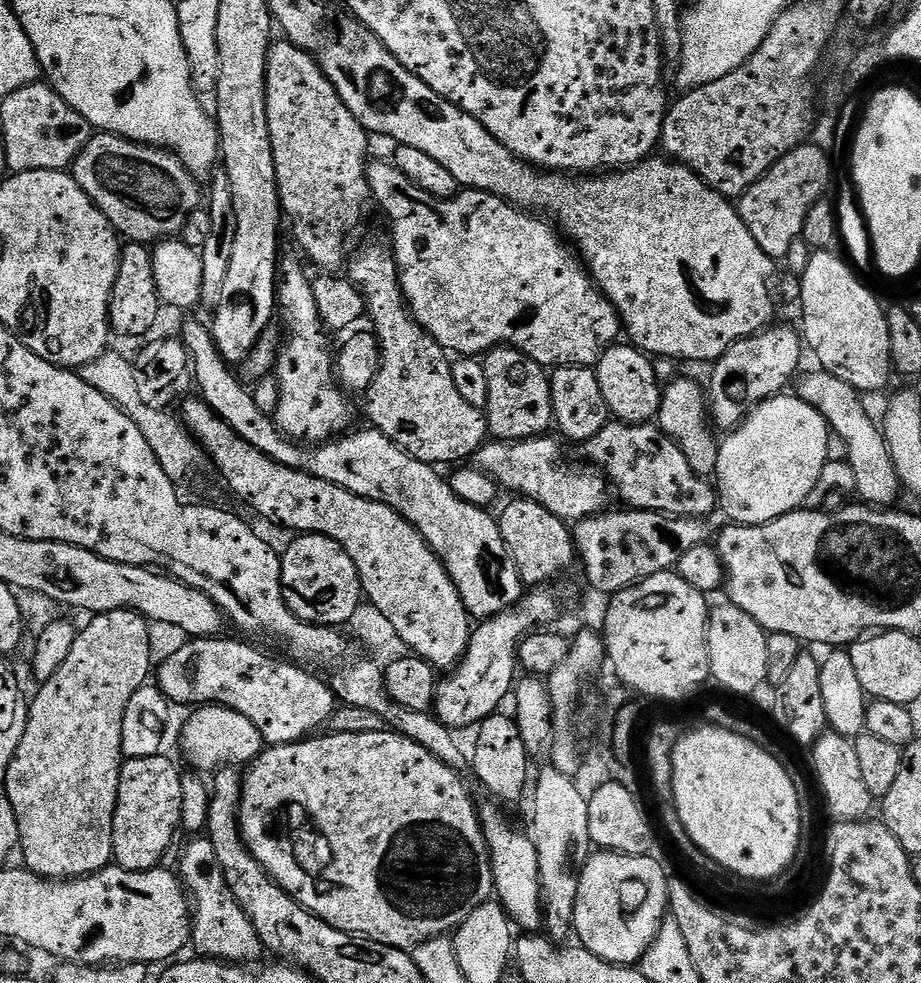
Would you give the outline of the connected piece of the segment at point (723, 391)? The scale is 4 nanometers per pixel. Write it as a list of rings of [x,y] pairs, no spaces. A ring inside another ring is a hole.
[[[769,326],[755,336],[738,341],[715,361],[712,381],[706,384],[710,420],[717,429],[731,430],[744,421],[752,409],[771,396],[779,396],[797,379],[800,368],[802,336],[792,328]],[[797,371],[797,372],[796,372]],[[720,427],[720,428],[719,428]]]

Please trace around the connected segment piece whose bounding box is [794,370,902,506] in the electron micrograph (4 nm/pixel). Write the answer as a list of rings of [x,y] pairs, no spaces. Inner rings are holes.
[[[823,370],[815,371],[808,373],[805,371],[795,381],[795,396],[818,409],[824,415],[829,429],[842,442],[846,442],[847,464],[854,472],[855,495],[869,506],[895,505],[892,503],[902,496],[902,485],[898,478],[898,470],[894,470],[894,458],[890,458],[890,450],[886,446],[881,425],[877,421],[876,424],[872,421],[867,406],[860,401],[863,400],[861,393],[846,382],[842,382],[842,378],[834,378]]]

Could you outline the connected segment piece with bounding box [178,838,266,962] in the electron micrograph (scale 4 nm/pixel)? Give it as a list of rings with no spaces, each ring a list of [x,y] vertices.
[[[192,838],[184,848],[178,875],[190,893],[192,907],[192,939],[190,948],[197,957],[225,962],[252,962],[265,955],[264,944],[254,930],[254,922],[246,918],[246,910],[238,906],[238,898],[226,886],[226,874],[222,874],[222,862],[214,854],[214,846],[207,838]]]

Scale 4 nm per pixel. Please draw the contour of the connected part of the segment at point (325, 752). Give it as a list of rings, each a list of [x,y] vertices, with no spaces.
[[[385,730],[374,734],[338,734],[332,732],[316,734],[311,738],[298,740],[294,744],[274,744],[247,765],[248,773],[243,773],[242,798],[240,799],[240,833],[250,850],[250,854],[270,874],[278,887],[295,898],[308,912],[326,921],[331,928],[348,932],[352,936],[364,936],[382,946],[411,950],[422,942],[433,940],[435,936],[455,933],[478,906],[491,901],[492,863],[488,853],[488,843],[482,834],[477,801],[472,801],[461,773],[438,762],[430,750],[410,742],[410,738],[399,736],[394,731]]]

